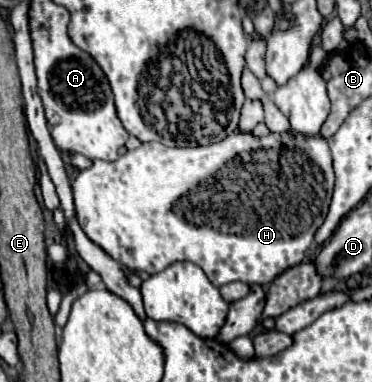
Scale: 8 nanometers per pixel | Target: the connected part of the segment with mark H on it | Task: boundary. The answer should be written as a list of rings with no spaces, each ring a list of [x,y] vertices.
[[[232,133],[226,139],[210,145],[196,145],[196,147],[166,147],[158,141],[142,143],[138,149],[124,153],[118,161],[94,161],[94,165],[86,171],[80,171],[78,177],[72,181],[72,193],[74,193],[74,207],[76,207],[76,219],[86,237],[102,247],[112,259],[116,259],[122,267],[132,271],[146,271],[148,275],[164,271],[168,265],[176,261],[190,261],[196,263],[210,283],[214,287],[222,287],[232,281],[242,281],[248,285],[266,285],[272,283],[280,273],[286,269],[300,265],[308,249],[314,243],[316,229],[324,223],[330,199],[332,199],[332,187],[334,187],[334,171],[332,171],[332,155],[328,149],[328,141],[324,137],[306,137],[302,133],[270,133],[266,137],[254,137],[252,133]]]

